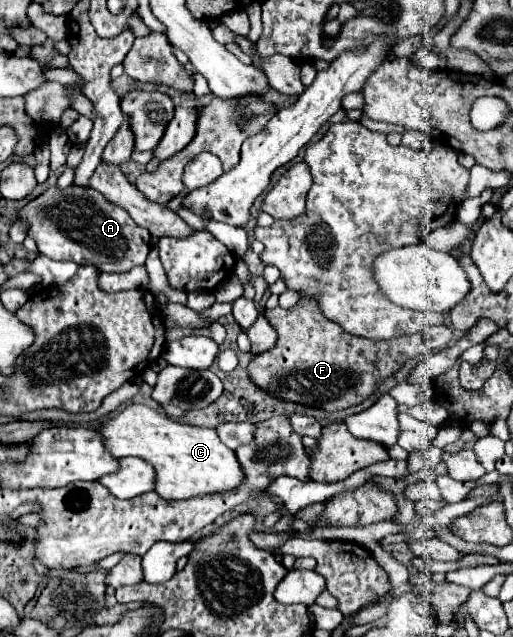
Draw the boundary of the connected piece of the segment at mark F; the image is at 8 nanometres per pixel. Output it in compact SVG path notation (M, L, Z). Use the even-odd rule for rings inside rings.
M303 297L291 309L265 309L263 315L271 327L277 329L277 343L273 349L257 355L251 361L249 375L253 383L281 399L321 407L325 411L347 409L361 403L409 357L417 357L433 349L443 349L451 341L451 329L445 325L427 327L419 333L387 341L355 337L345 333L335 321L327 319L315 297Z

